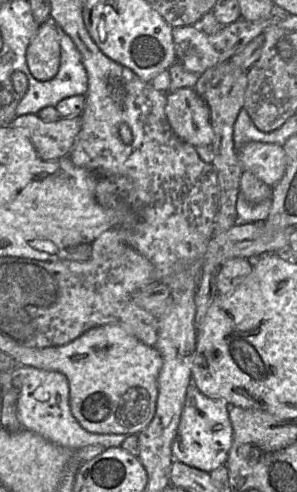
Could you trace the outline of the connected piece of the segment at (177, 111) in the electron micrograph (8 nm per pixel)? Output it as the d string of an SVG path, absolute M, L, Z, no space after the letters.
M179 88L167 94L165 114L173 132L194 146L211 146L214 131L210 109L193 88Z

